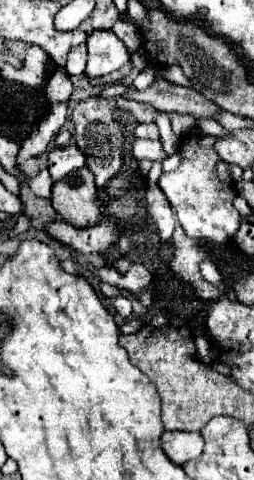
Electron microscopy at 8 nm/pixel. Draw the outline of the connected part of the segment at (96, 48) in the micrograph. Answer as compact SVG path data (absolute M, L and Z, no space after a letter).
M95 30L87 38L87 76L105 76L129 62L125 44L111 30Z

